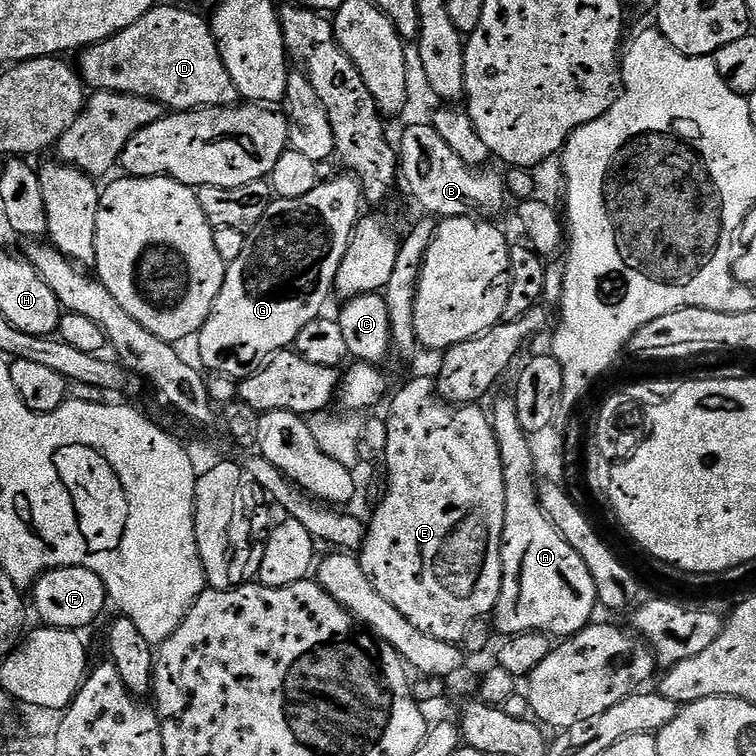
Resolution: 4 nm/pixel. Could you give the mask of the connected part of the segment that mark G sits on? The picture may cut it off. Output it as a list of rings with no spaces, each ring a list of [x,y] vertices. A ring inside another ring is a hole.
[[[351,174],[343,175],[344,176],[338,177],[337,180],[330,181],[329,184],[324,184],[325,182],[317,183],[316,188],[310,190],[310,194],[302,194],[302,198],[290,198],[289,200],[273,199],[266,210],[266,214],[262,214],[258,226],[254,226],[252,231],[247,233],[244,245],[242,246],[242,255],[238,258],[234,258],[234,262],[225,267],[222,290],[218,290],[218,298],[214,302],[210,318],[206,318],[206,322],[198,333],[201,360],[199,360],[199,363],[203,365],[209,373],[231,376],[233,378],[243,378],[252,372],[257,372],[275,352],[283,352],[291,349],[293,345],[295,345],[299,332],[302,331],[308,323],[317,320],[325,311],[324,303],[327,302],[328,295],[330,297],[333,295],[336,286],[338,266],[342,266],[342,254],[346,254],[346,246],[350,242],[350,234],[354,230],[356,221],[359,220],[362,215],[360,182]]]

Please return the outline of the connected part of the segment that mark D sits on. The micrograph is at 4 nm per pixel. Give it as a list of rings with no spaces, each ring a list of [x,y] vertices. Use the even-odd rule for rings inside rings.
[[[163,4],[142,14],[134,26],[83,49],[78,63],[81,80],[92,90],[150,98],[178,112],[235,105],[236,87],[222,62],[211,23],[188,8]]]

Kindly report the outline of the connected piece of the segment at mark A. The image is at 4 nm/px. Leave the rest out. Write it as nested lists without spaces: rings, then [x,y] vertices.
[[[511,395],[500,396],[490,407],[492,429],[496,431],[498,450],[502,458],[502,470],[506,482],[506,518],[502,526],[502,590],[498,594],[498,602],[494,609],[494,628],[501,632],[501,637],[517,636],[523,632],[543,632],[549,638],[567,638],[578,634],[583,628],[593,623],[595,612],[598,612],[596,587],[594,578],[590,578],[590,570],[586,570],[586,562],[578,558],[578,550],[558,534],[558,530],[546,518],[540,505],[538,480],[534,460],[531,457],[529,433],[522,430],[522,422],[518,422],[518,406]]]

